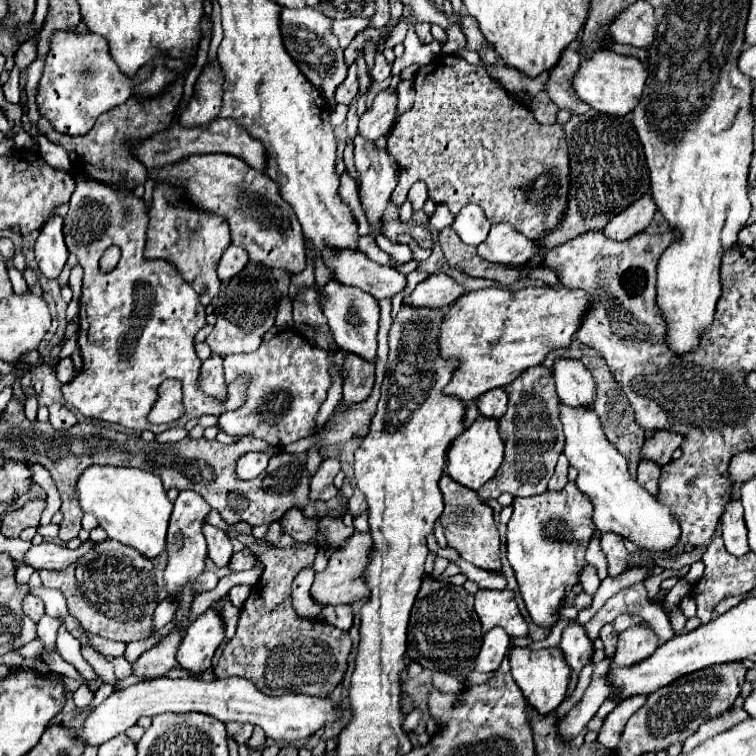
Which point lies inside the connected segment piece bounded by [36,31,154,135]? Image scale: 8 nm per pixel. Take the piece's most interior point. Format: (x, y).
(72, 101)

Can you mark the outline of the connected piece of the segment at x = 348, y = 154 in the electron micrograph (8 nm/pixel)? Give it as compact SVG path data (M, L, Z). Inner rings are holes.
M348 140L343 153L345 169L350 173L351 177L356 181L356 168L354 165L354 146L353 141Z

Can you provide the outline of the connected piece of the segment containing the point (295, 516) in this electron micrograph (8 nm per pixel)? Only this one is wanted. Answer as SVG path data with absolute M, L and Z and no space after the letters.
M292 507L282 519L278 519L278 523L280 523L282 531L288 533L290 537L294 537L298 543L302 543L302 541L312 541L312 543L316 543L316 545L326 547L324 543L318 543L316 537L314 537L314 535L316 535L316 519L304 517L304 515L300 513L300 509Z

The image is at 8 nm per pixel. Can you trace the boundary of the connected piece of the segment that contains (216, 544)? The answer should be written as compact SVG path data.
M204 523L204 537L208 541L208 557L216 563L216 565L228 565L230 557L232 557L232 545L228 535L224 533L224 529L218 529L210 523Z

